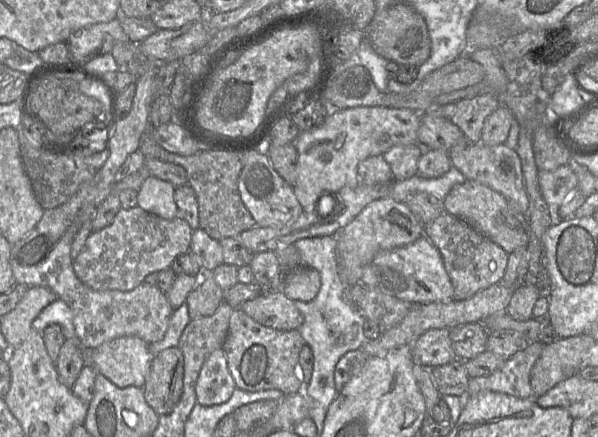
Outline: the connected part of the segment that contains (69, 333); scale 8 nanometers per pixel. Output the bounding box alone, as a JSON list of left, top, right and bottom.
[32,298,79,342]

